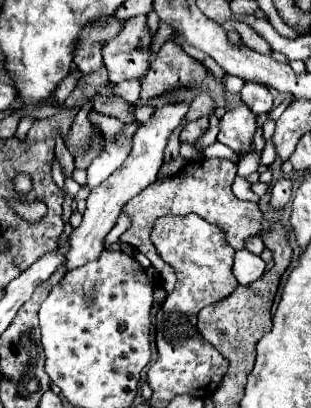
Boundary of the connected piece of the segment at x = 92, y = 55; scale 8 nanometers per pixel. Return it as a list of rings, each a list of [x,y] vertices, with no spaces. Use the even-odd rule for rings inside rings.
[[[109,16],[103,22],[89,24],[83,30],[83,36],[75,42],[75,66],[83,72],[83,76],[91,76],[99,68],[103,68],[101,46],[107,38],[113,38],[121,30],[121,20]]]

